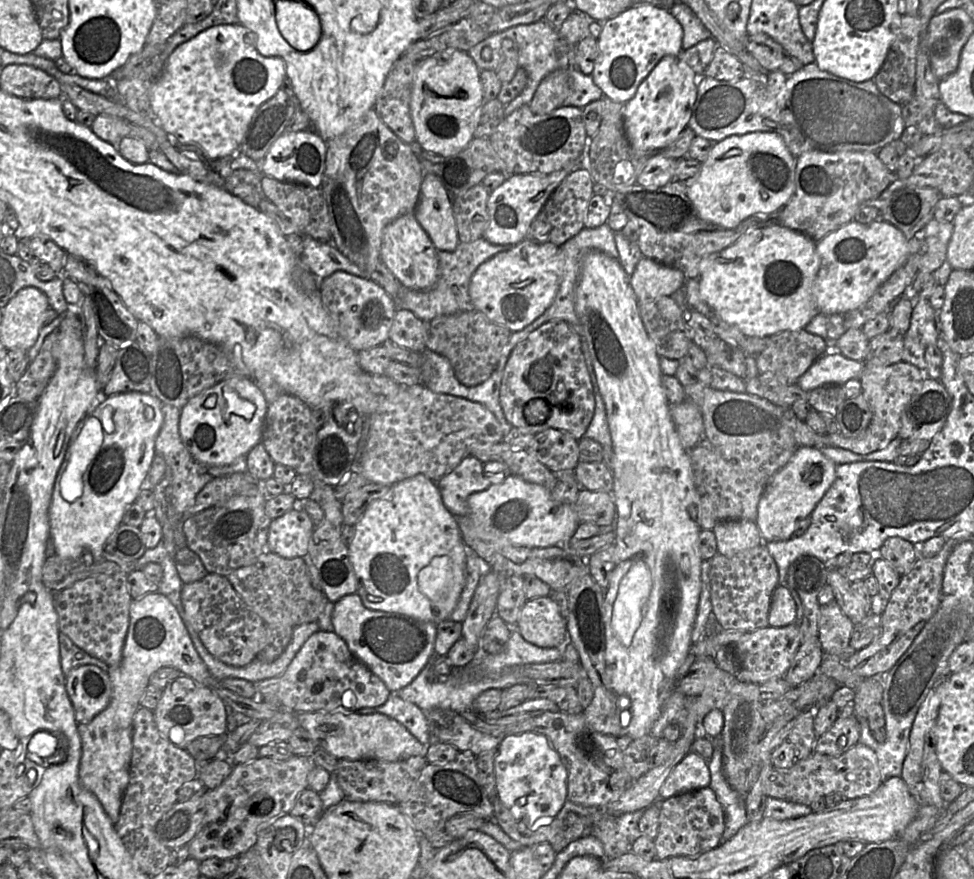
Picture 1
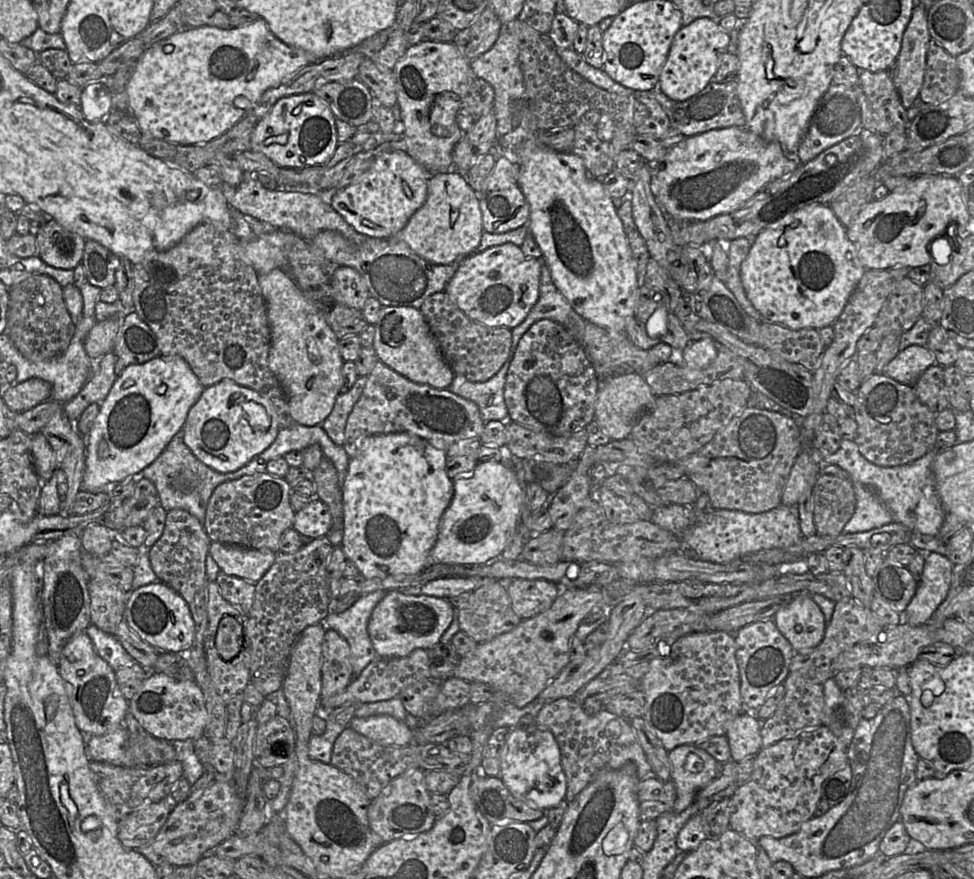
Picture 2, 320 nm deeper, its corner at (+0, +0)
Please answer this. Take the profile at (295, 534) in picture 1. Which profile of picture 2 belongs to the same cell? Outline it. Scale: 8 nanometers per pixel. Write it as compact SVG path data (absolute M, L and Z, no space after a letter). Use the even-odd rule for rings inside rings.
M315 497L300 511L296 512L293 528L300 535L313 539L327 536L332 526L332 515L329 507L319 498Z

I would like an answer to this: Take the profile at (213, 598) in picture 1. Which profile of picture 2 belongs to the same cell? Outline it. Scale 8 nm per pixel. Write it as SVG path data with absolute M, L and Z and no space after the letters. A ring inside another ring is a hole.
M220 570L216 583L225 600L241 613L249 615L254 603L257 582L249 582L237 576L227 575Z

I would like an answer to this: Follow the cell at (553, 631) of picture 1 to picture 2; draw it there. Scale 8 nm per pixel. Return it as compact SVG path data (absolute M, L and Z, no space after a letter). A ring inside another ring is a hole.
M516 578L506 588L513 610L522 620L546 611L559 595L558 585L546 579Z

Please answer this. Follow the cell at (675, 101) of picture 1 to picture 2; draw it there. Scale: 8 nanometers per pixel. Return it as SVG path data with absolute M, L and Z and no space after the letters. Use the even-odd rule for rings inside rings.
M701 17L689 25L682 26L674 36L667 60L661 70L659 86L664 94L675 101L685 101L702 91L717 72L722 56L728 51L730 35L724 31L718 21Z

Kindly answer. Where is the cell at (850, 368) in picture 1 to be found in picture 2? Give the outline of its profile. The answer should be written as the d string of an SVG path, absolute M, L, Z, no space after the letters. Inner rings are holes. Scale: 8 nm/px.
M911 345L900 351L885 366L882 374L901 384L913 386L920 375L935 364L935 358L928 348Z

